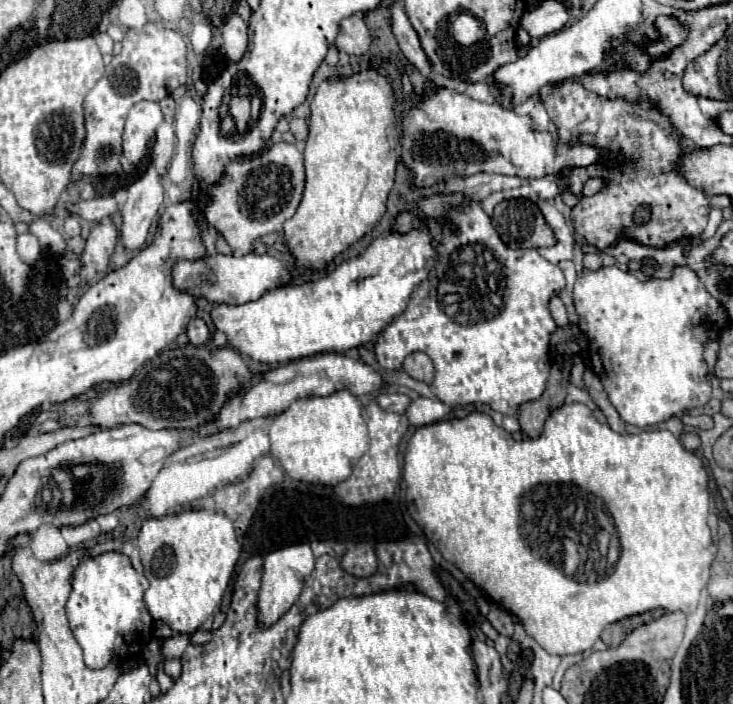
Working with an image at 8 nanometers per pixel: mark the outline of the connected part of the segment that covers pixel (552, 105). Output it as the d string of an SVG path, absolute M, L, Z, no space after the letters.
M563 80L561 84L549 84L541 90L541 102L549 114L549 118L555 122L559 130L559 138L563 142L585 142L601 148L613 148L621 154L621 170L605 170L603 166L589 166L571 170L571 188L573 194L581 196L583 184L589 178L603 178L605 188L599 190L595 196L581 196L579 204L571 210L571 222L577 234L581 234L591 246L595 246L599 252L607 250L617 238L629 238L635 242L641 242L645 246L661 246L671 244L681 238L695 238L703 232L707 222L707 210L709 200L701 190L695 190L679 176L679 160L683 150L679 148L679 138L673 132L673 124L667 116L659 112L659 108L651 106L649 102L631 104L625 100L607 100L601 98L589 90L585 90L577 80Z

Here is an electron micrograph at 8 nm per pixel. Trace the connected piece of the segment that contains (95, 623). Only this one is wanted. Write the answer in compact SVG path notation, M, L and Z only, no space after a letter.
M119 552L91 556L75 570L73 592L67 600L67 616L89 668L103 668L111 660L111 652L117 652L121 658L135 654L151 638L153 618L143 602L147 588L149 580L135 572L129 558Z

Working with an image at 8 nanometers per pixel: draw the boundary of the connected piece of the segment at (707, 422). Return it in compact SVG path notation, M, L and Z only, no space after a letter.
M685 414L683 424L689 424L693 428L697 428L697 430L711 430L711 418L709 416L695 416L693 418L693 416Z

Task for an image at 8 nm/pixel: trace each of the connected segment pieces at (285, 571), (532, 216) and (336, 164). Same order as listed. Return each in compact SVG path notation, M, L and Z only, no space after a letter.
M307 543L279 548L279 550L265 556L261 590L259 590L259 598L257 598L257 622L263 628L275 624L299 600L303 582L313 572L313 566L315 566L315 556Z
M527 198L499 202L493 212L493 224L501 240L511 248L545 248L557 244L539 206Z
M375 68L351 74L347 78L323 80L311 102L309 138L305 144L305 192L293 218L285 222L283 234L291 254L299 266L325 268L337 254L355 244L369 228L373 228L385 214L385 202L393 188L397 166L397 118L395 118L395 90L385 76Z

